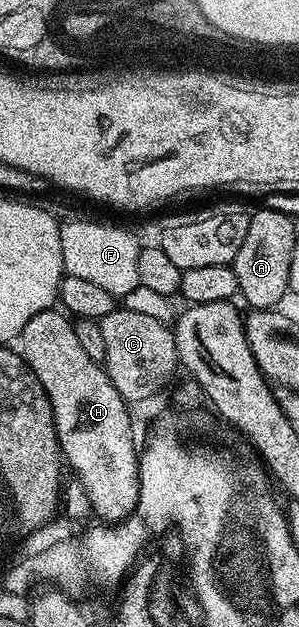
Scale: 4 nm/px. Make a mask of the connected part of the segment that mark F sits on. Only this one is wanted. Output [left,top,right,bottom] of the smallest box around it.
[59,221,140,299]

